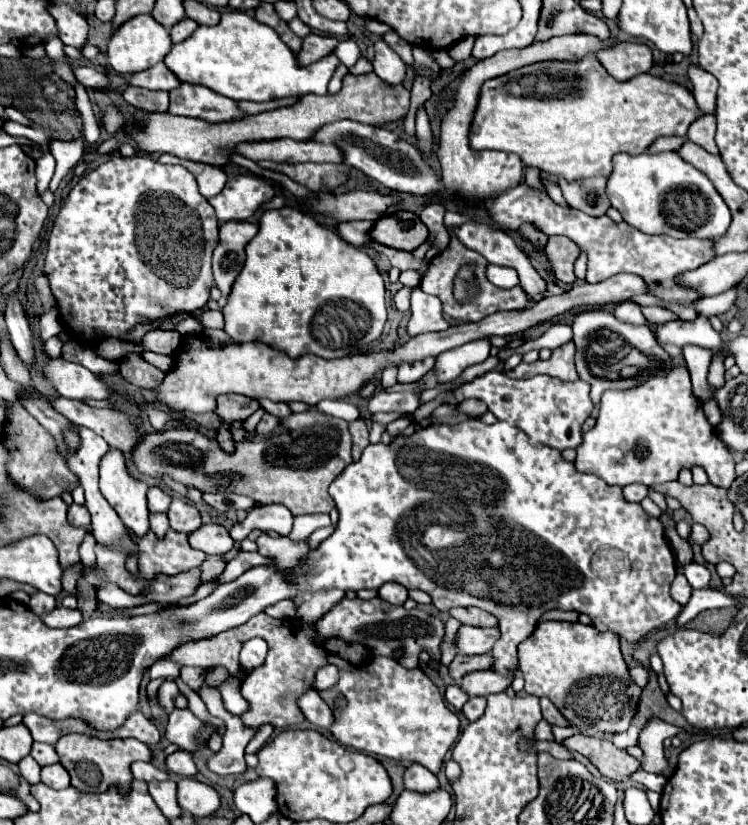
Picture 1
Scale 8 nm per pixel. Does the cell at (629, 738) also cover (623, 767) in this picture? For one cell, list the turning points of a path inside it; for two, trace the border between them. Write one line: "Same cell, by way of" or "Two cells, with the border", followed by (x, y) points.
Two cells, with the border (604, 736), (606, 739), (611, 740), (611, 742), (615, 744), (617, 748), (625, 750)

